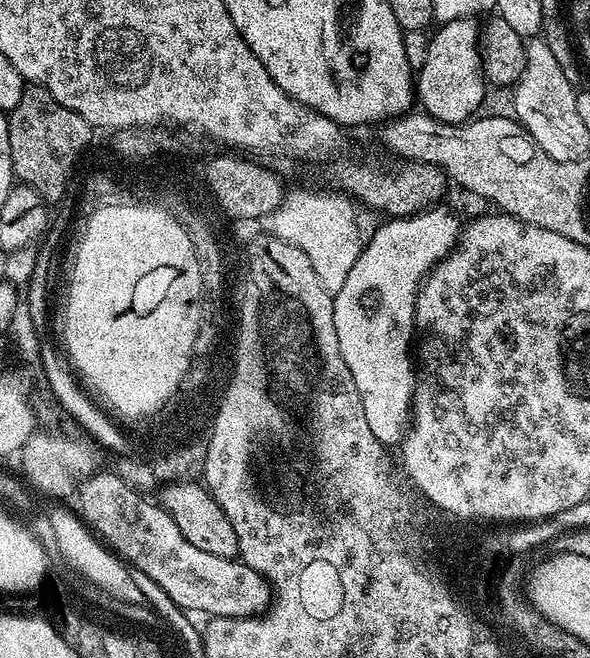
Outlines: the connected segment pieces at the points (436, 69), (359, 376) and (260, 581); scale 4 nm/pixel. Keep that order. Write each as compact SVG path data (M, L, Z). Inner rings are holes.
M465 18L456 21L450 21L448 23L441 23L436 29L437 32L431 33L428 46L429 49L426 53L426 62L423 63L420 71L417 71L414 76L414 96L418 101L419 107L423 111L427 112L429 116L433 116L434 119L439 120L441 124L463 124L475 117L477 113L481 111L480 103L484 100L484 88L486 89L486 75L484 73L484 62L482 59L482 32L478 27L476 28L475 19Z
M437 206L416 216L397 216L383 222L385 224L369 240L367 237L358 254L358 262L354 262L346 282L342 282L342 290L334 293L332 305L334 330L338 330L338 346L342 350L342 358L346 358L346 366L350 366L350 374L360 395L362 409L366 410L370 430L382 445L393 446L392 444L399 445L403 441L410 427L412 391L416 388L410 348L408 352L412 328L416 324L416 293L420 291L424 277L435 268L436 263L455 248L460 239L462 220L454 213L447 212L444 206Z
M97 470L81 480L78 485L79 496L78 512L84 524L133 569L146 574L147 578L152 578L178 607L185 610L202 610L209 617L259 616L267 612L269 604L273 603L274 593L267 578L257 574L239 558L227 560L218 554L206 554L206 550L198 550L198 546L190 546L190 542L182 538L182 530L174 526L174 520L168 512L161 508L159 503L152 501L151 504L147 495L141 494L126 483L115 470Z

